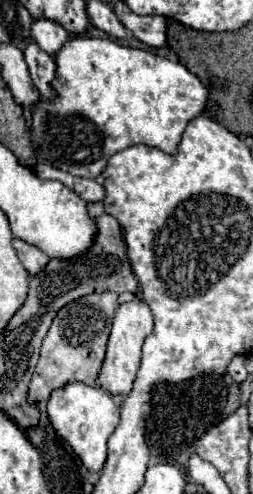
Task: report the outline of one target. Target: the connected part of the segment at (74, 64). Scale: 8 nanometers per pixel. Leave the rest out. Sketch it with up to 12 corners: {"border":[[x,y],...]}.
{"border":[[71,36],[31,138],[97,178],[133,144],[175,154],[207,90],[151,50]]}

